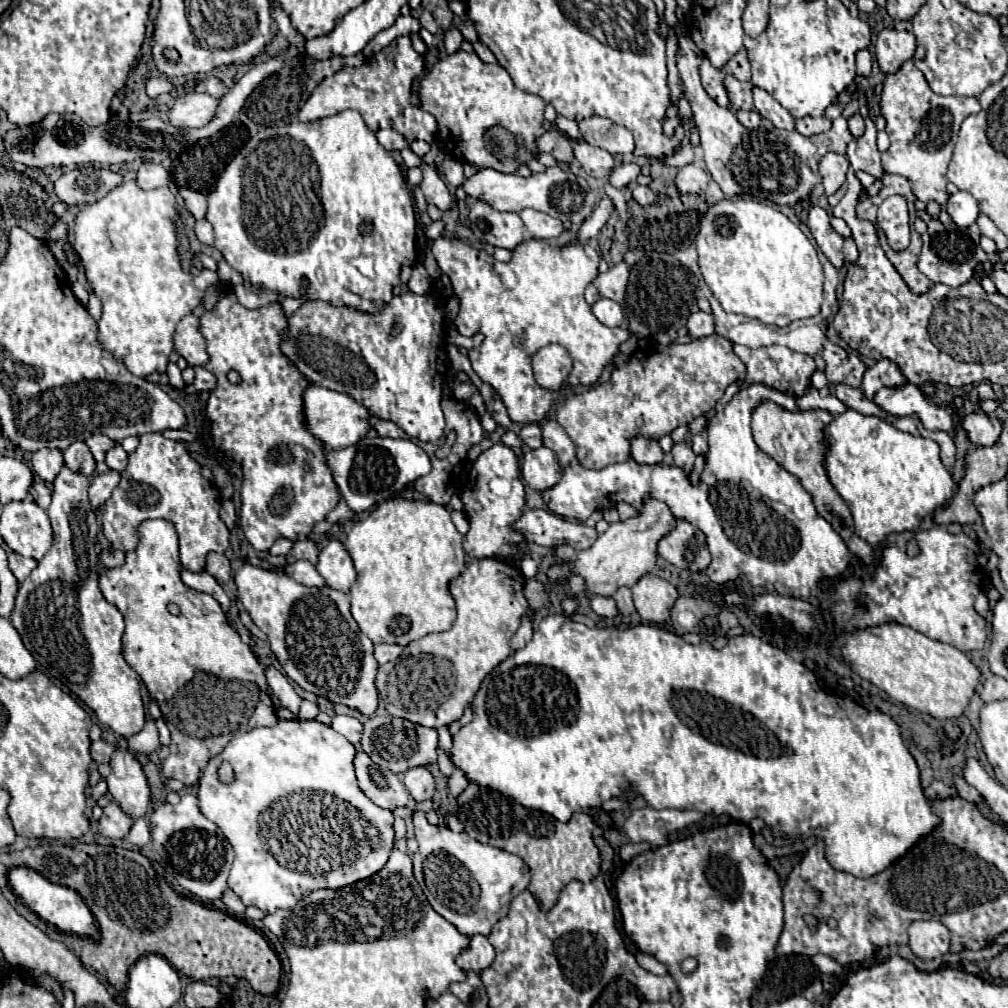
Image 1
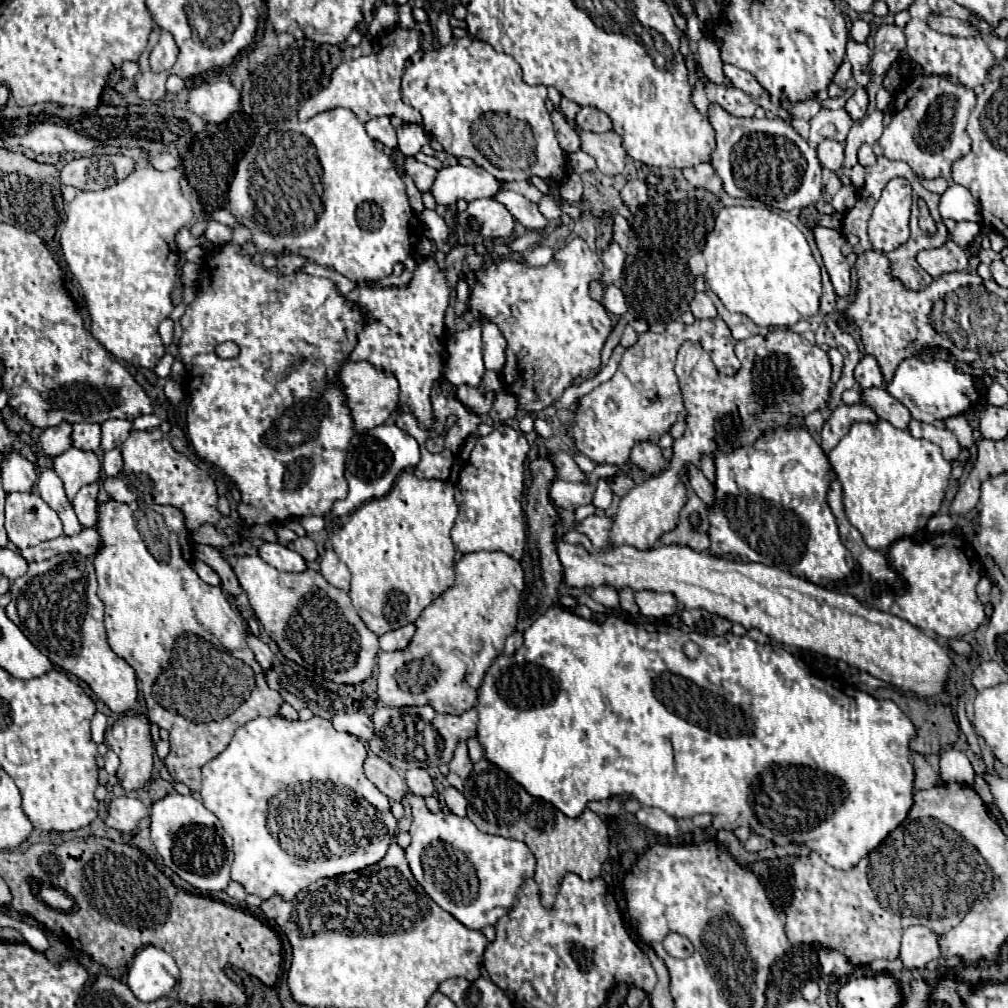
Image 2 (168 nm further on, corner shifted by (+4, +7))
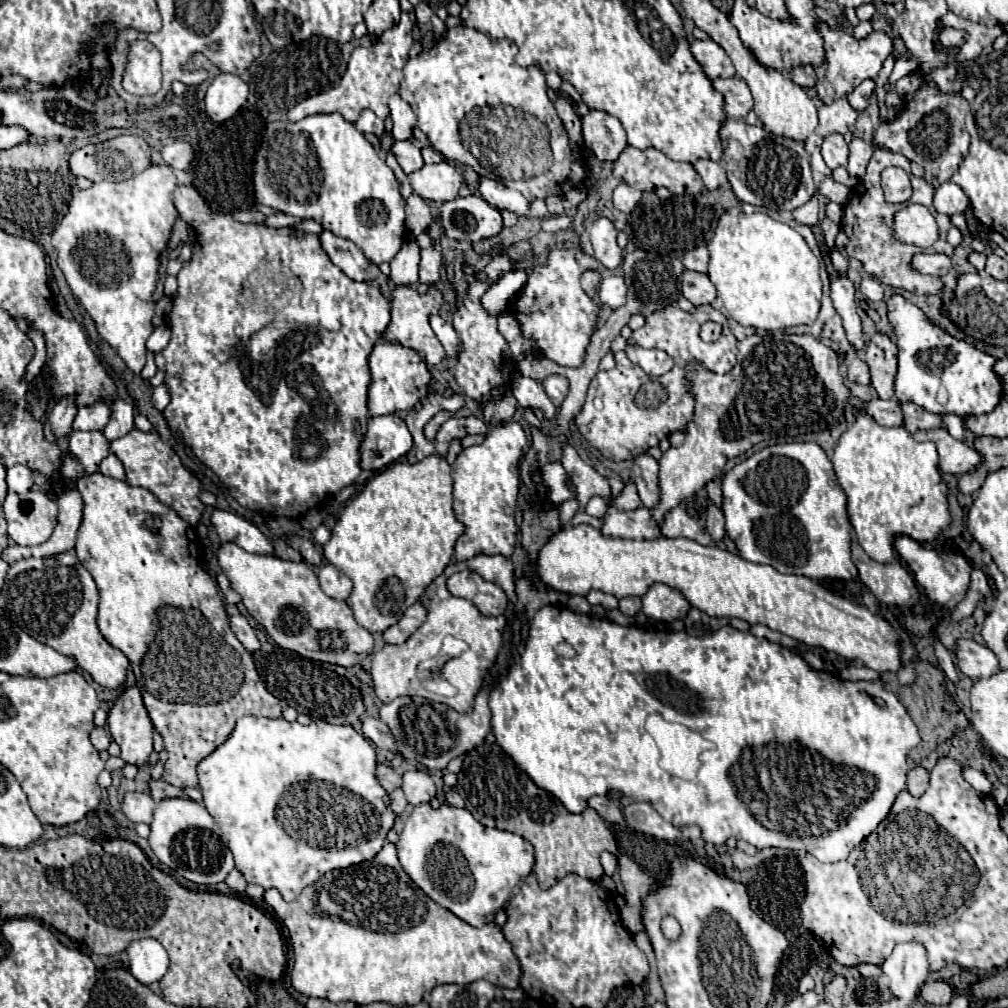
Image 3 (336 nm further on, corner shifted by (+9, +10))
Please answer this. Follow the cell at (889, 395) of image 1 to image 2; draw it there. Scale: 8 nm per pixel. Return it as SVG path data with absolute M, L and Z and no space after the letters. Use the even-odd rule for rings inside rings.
M917 357L905 359L897 367L893 379L885 385L885 389L911 411L913 419L923 421L923 423L933 423L937 419L947 419L951 415L959 415L959 413L971 409L971 405L975 401L983 399L975 377L959 373L949 361L925 363Z

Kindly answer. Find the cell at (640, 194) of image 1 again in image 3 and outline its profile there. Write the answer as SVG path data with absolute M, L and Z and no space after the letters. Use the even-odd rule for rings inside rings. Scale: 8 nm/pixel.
M620 182L620 184L616 186L616 190L614 190L612 202L614 202L614 206L616 206L620 212L630 214L630 212L636 208L636 204L640 202L640 198L642 198L642 192L640 192L640 190L628 186L626 182Z

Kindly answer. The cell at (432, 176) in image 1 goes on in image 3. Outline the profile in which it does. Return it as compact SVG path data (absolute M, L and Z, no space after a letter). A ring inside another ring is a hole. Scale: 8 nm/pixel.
M396 140L392 144L392 152L398 160L398 164L402 166L402 170L406 174L414 172L414 170L420 170L424 166L424 160L422 160L422 154L420 154L420 148L412 142L412 140Z

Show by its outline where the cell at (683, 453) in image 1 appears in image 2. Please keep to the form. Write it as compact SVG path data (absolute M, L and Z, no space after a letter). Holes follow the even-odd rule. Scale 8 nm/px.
M685 465L685 469L687 469L687 477L689 477L689 485L693 487L693 491L709 505L711 501L713 501L713 483L711 481L707 481L707 477L701 473L701 469L699 467L695 467L695 465Z

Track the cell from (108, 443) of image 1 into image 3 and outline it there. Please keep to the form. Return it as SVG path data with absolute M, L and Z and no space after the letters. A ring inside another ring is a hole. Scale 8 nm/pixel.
M114 400L112 404L112 418L102 430L104 436L112 442L116 438L126 436L134 428L134 406L128 404L126 400Z

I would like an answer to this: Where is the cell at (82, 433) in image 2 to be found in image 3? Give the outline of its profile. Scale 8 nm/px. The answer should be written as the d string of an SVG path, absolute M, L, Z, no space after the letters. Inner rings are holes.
M102 398L102 402L94 402L94 406L78 408L78 414L74 418L74 430L104 430L112 414L110 408L112 402L108 398Z

